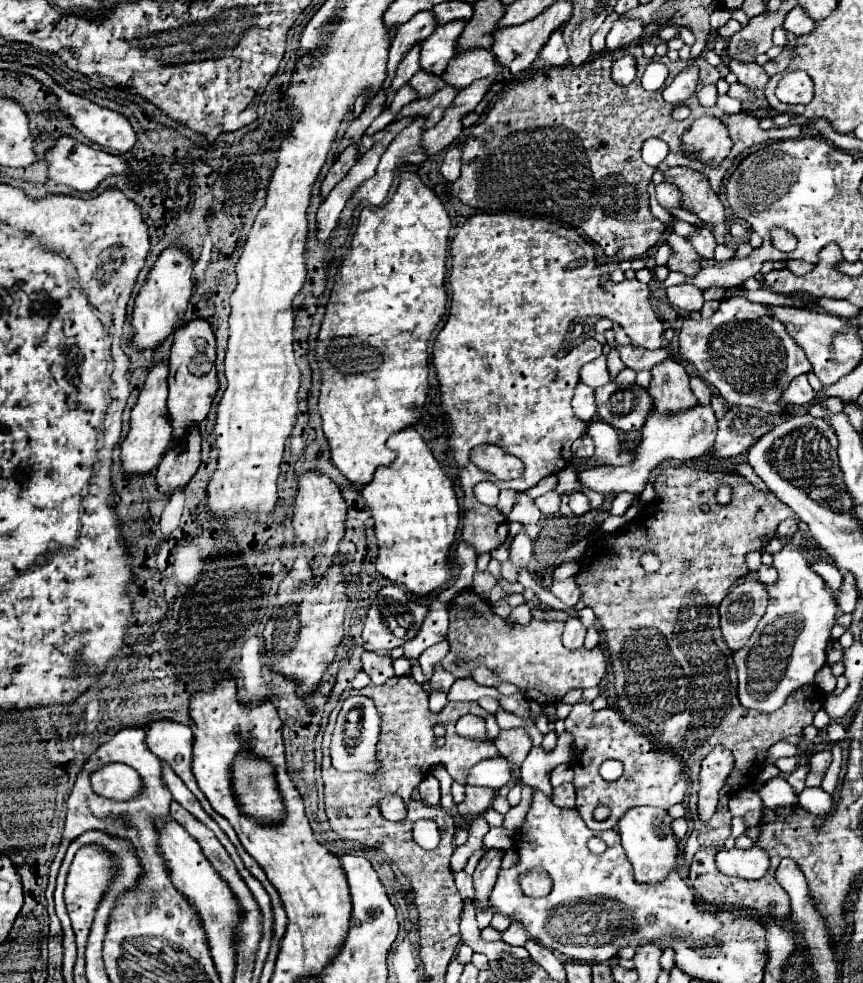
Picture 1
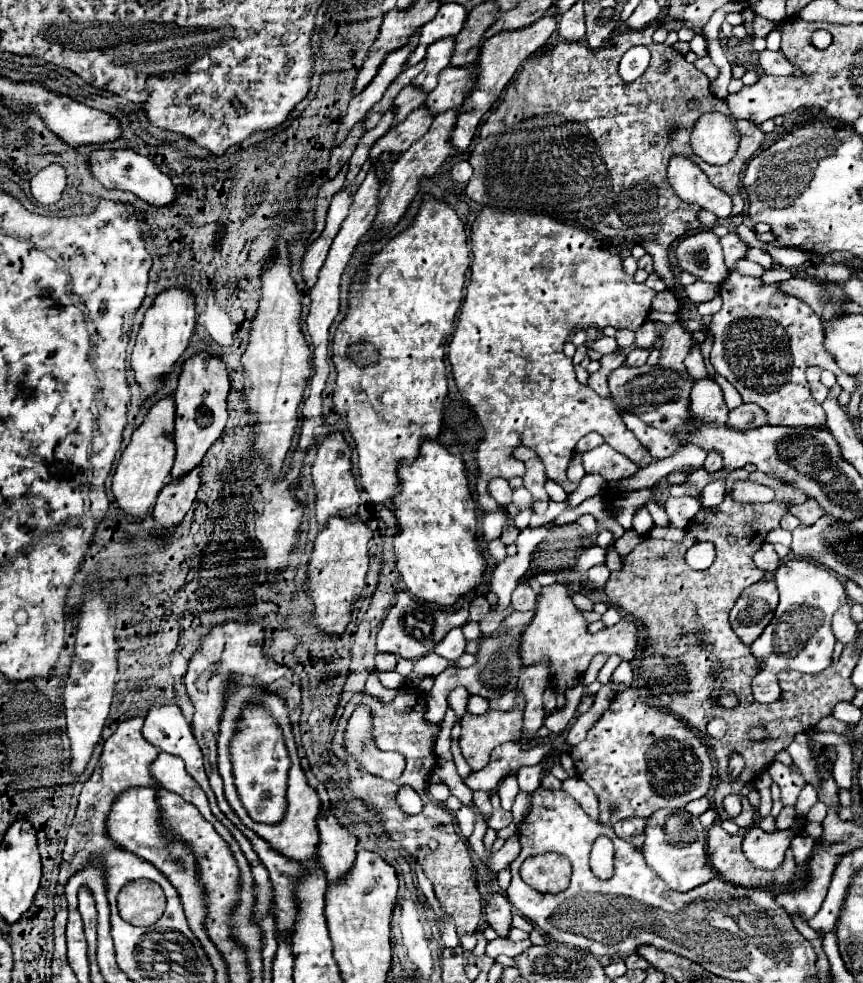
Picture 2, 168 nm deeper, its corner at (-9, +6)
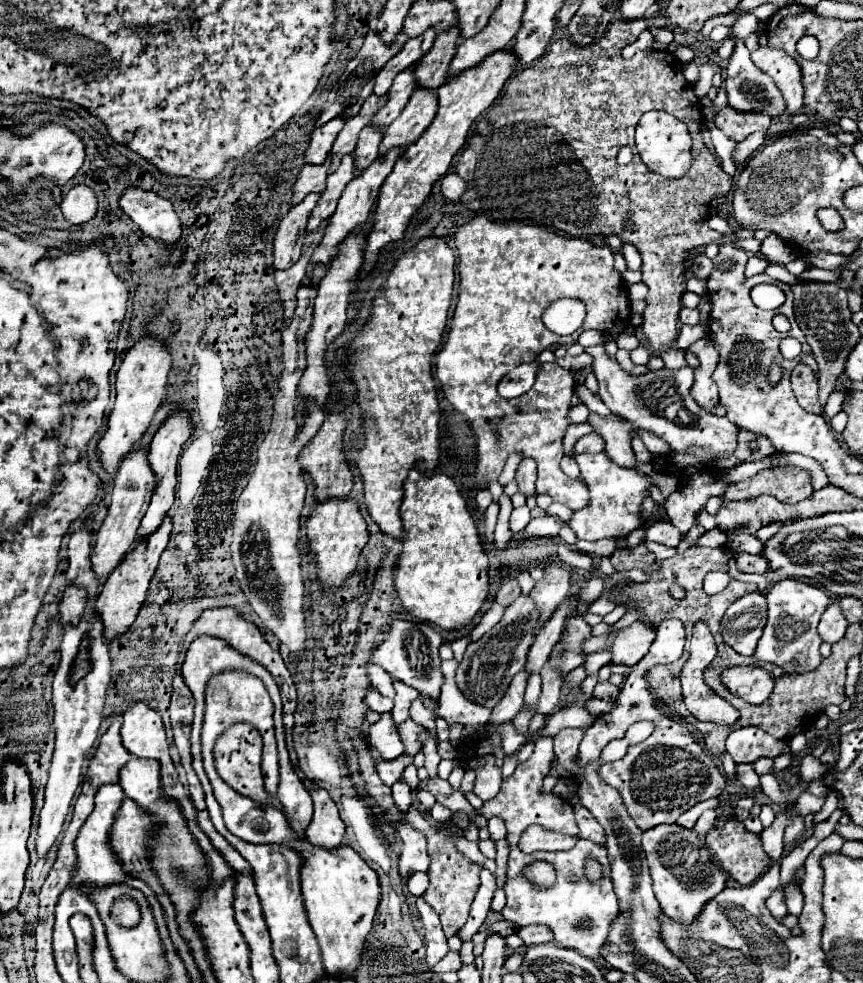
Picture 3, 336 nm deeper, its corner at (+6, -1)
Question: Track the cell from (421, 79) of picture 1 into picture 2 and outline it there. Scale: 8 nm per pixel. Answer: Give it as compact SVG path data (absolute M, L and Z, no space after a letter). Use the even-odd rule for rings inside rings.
M410 83L408 87L404 87L404 89L398 93L396 101L394 101L394 107L398 109L398 113L396 113L396 117L394 117L394 123L392 123L392 125L396 125L396 123L404 121L404 119L406 119L406 115L408 115L412 109L416 109L416 107L424 105L426 97L428 97L428 91L420 91L420 87L416 89L416 85L412 85L412 83Z

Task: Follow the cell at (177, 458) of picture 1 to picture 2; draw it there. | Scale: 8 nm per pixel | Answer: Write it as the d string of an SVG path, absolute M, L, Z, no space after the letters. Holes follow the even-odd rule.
M198 465L188 475L182 475L180 479L172 479L170 483L166 483L166 487L160 491L158 501L154 505L158 535L164 535L164 529L170 529L184 519L186 511L196 499L196 491L200 487L200 473L202 467Z

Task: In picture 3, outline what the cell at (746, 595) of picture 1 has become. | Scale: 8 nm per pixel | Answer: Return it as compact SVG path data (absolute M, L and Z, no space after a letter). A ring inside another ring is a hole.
M751 592L733 602L721 622L723 640L741 656L753 656L767 622L767 602L759 592Z

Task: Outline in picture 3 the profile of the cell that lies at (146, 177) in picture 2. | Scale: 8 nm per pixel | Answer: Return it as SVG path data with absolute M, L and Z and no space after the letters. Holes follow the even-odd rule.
M127 188L127 192L119 198L119 206L129 218L133 218L143 234L163 242L169 252L175 250L181 238L181 222L169 200L157 196L155 192Z

